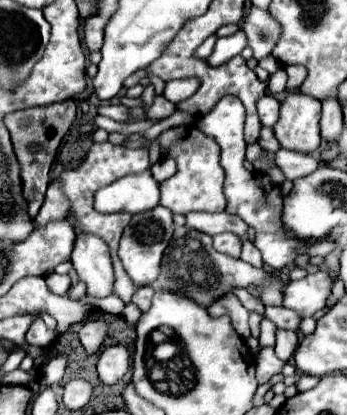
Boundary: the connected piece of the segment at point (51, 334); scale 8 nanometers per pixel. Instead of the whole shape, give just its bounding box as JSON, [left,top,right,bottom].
[27,318,55,348]

